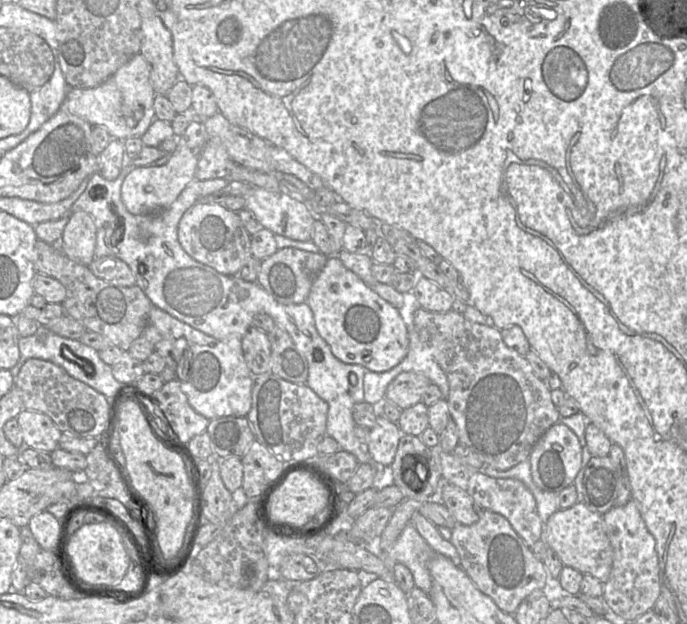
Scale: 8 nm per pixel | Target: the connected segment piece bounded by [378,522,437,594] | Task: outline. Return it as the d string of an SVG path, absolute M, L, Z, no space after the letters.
M409 522L393 547L389 551L381 551L378 557L391 570L393 570L397 563L405 565L413 575L415 587L428 594L432 587L429 563L436 553L419 534L413 523Z

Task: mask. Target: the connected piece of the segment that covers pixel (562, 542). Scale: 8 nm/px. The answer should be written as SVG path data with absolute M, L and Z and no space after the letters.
M583 502L559 509L543 524L542 538L559 556L564 566L590 574L605 583L610 575L614 551L607 536L603 515L591 511Z

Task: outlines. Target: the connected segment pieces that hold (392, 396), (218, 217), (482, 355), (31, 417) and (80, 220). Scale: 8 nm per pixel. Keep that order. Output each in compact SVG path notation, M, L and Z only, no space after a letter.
M401 372L387 386L385 400L396 404L401 410L421 402L430 385L429 379L416 372Z
M199 201L190 207L178 225L178 240L184 251L199 263L228 276L238 276L240 269L252 256L250 237L238 212L230 211L221 204L205 201Z
M423 308L415 310L413 315L413 323L416 332L418 333L420 340L428 346L431 354L436 362L439 364L443 372L445 373L448 385L449 393L446 399L448 403L448 409L451 419L454 421L457 427L458 445L463 445L475 452L479 458L496 470L508 470L517 464L529 459L529 456L539 438L549 429L553 424L560 421L560 414L558 409L553 404L551 399L551 391L547 385L540 380L534 373L533 368L527 359L518 354L513 349L509 348L503 341L501 336L501 329L494 327L493 325L483 325L466 320L463 315L455 312L430 312Z
M23 409L17 416L24 446L51 453L58 448L62 432L44 413Z
M83 210L74 212L59 242L59 249L71 261L88 266L95 258L96 226L91 215Z

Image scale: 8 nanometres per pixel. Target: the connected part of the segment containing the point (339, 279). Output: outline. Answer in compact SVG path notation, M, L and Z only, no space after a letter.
M337 256L328 257L305 303L313 313L317 332L341 362L361 365L369 371L381 373L394 368L407 355L408 330L398 309L347 269Z

